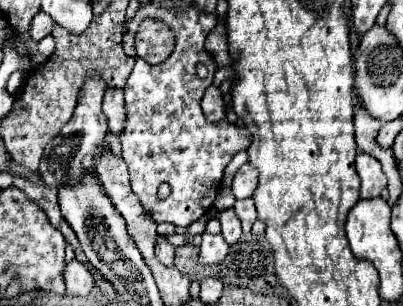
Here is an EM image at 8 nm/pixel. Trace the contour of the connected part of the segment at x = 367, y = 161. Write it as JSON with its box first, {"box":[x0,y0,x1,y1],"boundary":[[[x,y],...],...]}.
{"box":[355,153,387,199],"boundary":[[[359,153],[355,159],[355,167],[361,177],[361,199],[379,197],[387,187],[387,177],[383,175],[379,161],[367,153]]]}

